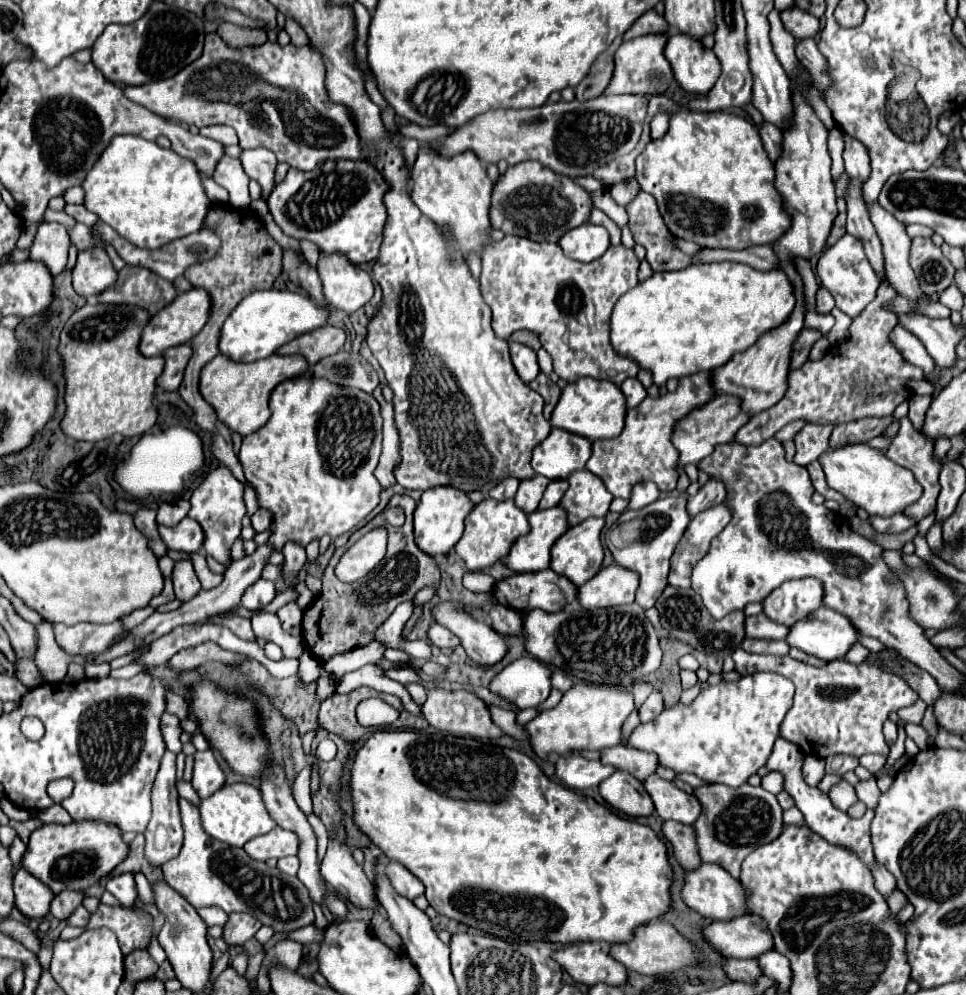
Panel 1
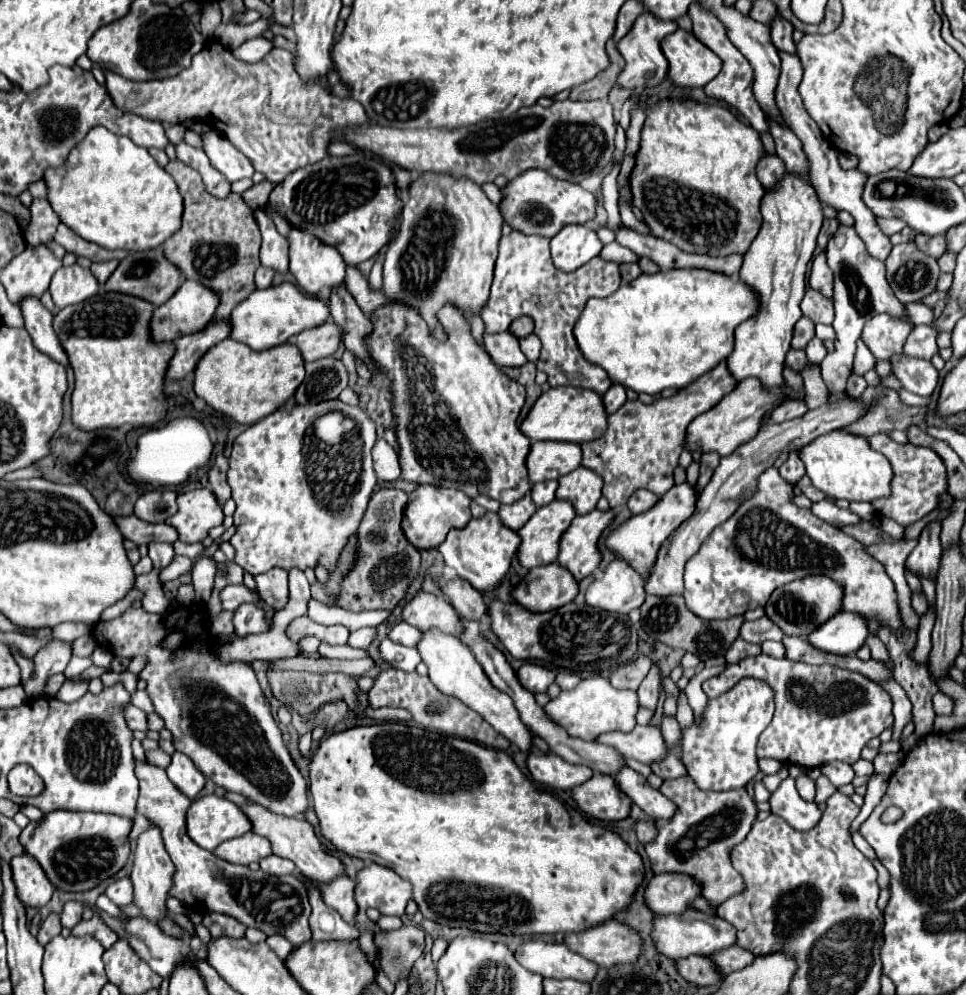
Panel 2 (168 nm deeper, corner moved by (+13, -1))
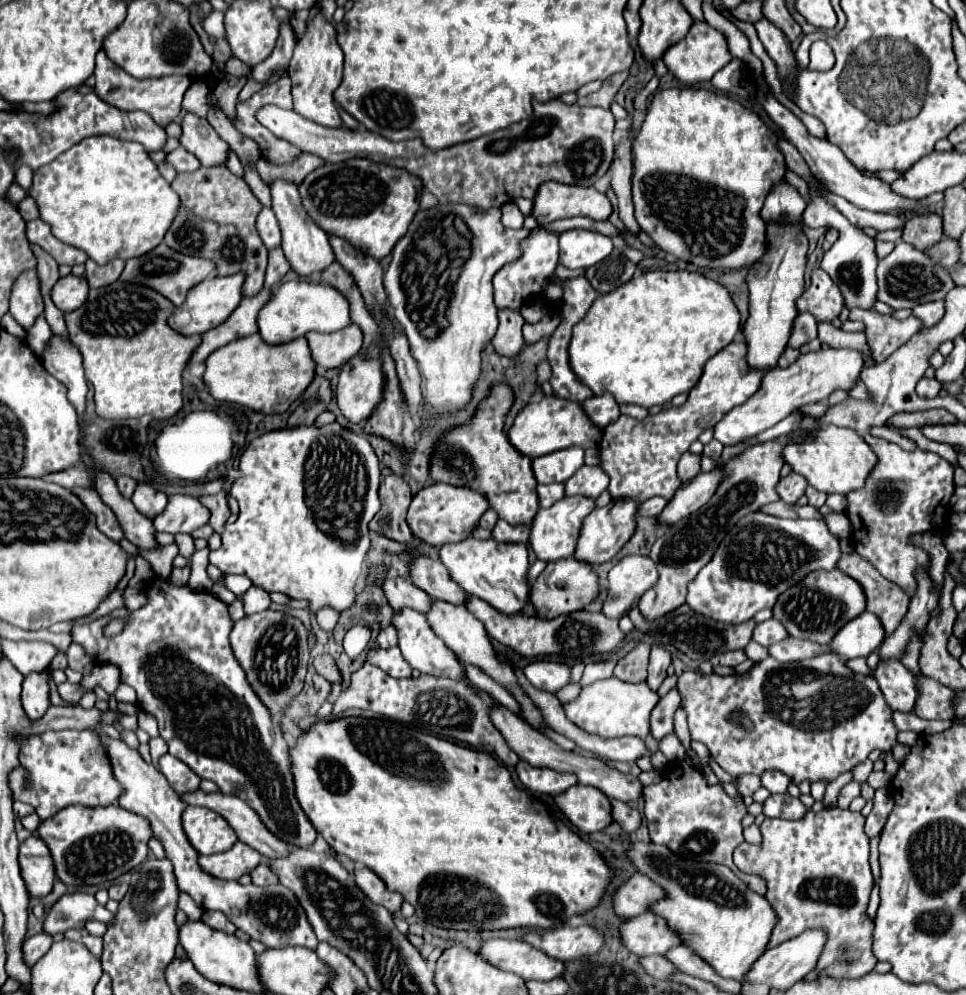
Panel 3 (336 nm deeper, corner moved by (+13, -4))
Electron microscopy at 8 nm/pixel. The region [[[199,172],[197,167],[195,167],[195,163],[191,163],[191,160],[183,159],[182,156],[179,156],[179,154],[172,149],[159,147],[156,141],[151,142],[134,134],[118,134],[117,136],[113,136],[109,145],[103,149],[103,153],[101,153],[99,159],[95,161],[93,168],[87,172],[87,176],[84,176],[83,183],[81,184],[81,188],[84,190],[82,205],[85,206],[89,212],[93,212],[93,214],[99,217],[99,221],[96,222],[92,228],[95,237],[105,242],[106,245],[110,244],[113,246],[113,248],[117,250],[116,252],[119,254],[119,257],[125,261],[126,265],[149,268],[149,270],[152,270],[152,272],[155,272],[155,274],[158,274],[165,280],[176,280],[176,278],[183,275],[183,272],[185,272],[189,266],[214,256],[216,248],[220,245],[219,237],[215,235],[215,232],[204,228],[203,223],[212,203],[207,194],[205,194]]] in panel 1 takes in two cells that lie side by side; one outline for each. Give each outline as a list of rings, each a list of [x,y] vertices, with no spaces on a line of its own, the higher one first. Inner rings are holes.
[[[118,134],[113,136],[93,168],[84,176],[82,205],[135,247],[161,248],[204,228],[203,223],[212,203],[205,194],[199,172],[191,160],[183,159],[172,149],[159,147],[156,141],[151,142],[134,134]]]
[[[101,221],[96,222],[92,229],[96,238],[105,242],[106,245],[110,244],[117,250],[117,254],[125,261],[126,265],[149,268],[155,274],[170,281],[174,281],[179,276],[182,276],[189,266],[214,256],[216,248],[220,245],[219,237],[215,235],[215,232],[207,228],[203,228],[200,232],[187,235],[183,238],[178,238],[178,240],[171,241],[170,244],[165,244],[165,246],[155,249],[135,247],[131,242],[121,238],[113,228]]]

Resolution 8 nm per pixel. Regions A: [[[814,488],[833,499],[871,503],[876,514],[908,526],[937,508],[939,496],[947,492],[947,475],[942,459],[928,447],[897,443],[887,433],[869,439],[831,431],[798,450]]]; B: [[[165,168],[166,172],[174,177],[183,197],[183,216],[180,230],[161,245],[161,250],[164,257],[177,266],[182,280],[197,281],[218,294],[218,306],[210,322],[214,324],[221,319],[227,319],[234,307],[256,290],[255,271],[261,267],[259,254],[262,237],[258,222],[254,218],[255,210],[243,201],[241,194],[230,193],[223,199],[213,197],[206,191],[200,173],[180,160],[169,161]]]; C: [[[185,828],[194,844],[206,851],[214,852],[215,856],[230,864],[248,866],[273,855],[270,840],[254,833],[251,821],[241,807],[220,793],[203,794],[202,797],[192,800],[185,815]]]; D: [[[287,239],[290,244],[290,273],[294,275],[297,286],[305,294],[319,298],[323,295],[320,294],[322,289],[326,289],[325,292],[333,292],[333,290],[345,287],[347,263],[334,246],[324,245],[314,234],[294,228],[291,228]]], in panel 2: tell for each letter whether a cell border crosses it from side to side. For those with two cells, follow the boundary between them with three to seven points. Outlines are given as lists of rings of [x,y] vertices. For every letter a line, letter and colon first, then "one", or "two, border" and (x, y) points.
A: two, border (867, 440), (872, 448), (883, 454), (893, 471), (889, 495), (876, 499), (871, 503)
B: one
C: two, border (251, 831), (229, 838), (212, 851)
D: one

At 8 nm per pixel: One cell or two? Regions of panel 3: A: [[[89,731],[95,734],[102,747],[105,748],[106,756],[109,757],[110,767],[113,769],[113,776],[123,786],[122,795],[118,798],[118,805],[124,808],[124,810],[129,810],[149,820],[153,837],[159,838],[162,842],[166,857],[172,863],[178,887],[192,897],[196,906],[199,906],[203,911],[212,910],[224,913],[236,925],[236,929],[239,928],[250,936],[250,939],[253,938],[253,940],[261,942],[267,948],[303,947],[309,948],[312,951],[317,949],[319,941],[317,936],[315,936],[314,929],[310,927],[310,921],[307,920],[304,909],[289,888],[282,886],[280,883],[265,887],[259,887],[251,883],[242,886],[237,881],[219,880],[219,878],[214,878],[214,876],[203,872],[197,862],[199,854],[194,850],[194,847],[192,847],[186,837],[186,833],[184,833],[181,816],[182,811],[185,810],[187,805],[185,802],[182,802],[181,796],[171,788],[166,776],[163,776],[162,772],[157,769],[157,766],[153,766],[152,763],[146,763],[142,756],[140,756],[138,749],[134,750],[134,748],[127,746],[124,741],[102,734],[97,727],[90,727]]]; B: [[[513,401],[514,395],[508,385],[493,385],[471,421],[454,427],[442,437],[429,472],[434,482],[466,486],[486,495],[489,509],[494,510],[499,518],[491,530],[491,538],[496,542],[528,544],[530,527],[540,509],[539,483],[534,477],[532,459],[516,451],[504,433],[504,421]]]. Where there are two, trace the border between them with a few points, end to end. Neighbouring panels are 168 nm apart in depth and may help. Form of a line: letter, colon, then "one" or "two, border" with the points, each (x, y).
A: one
B: two, border (498, 519), (504, 519), (512, 525), (527, 525), (529, 527)

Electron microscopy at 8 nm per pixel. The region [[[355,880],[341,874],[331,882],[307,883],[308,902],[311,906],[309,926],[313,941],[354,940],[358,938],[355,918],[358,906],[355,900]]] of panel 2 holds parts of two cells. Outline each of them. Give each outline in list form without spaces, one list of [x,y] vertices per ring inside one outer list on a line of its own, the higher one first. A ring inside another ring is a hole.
[[[341,874],[331,882],[317,882],[323,904],[328,905],[343,917],[349,925],[355,926],[358,906],[355,900],[355,880]]]
[[[307,883],[308,902],[311,906],[309,926],[313,941],[354,940],[358,938],[357,928],[349,925],[334,909],[323,904],[319,885]]]

